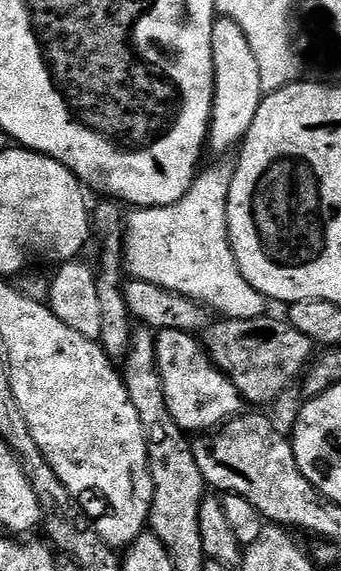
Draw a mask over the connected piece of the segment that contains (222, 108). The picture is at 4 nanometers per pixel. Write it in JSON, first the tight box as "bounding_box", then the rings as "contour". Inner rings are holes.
{"bounding_box":[209,20,265,156],"contour":[[[216,20],[213,24],[213,68],[215,69],[215,103],[211,109],[211,128],[209,131],[210,149],[223,156],[226,150],[234,151],[243,141],[253,124],[253,116],[257,116],[257,108],[265,97],[261,88],[261,72],[257,68],[257,56],[253,56],[253,48],[249,48],[249,40],[245,40],[245,32],[230,20]]]}

